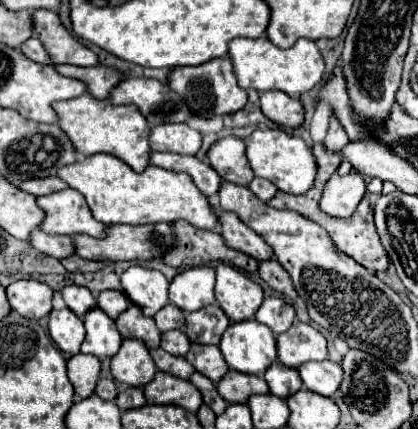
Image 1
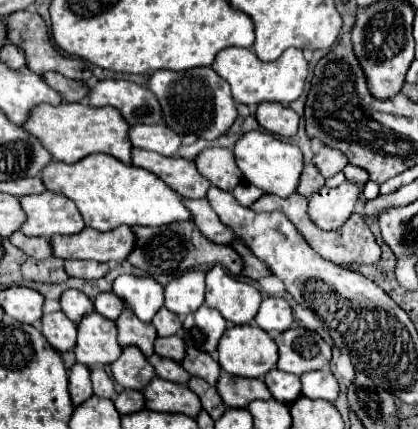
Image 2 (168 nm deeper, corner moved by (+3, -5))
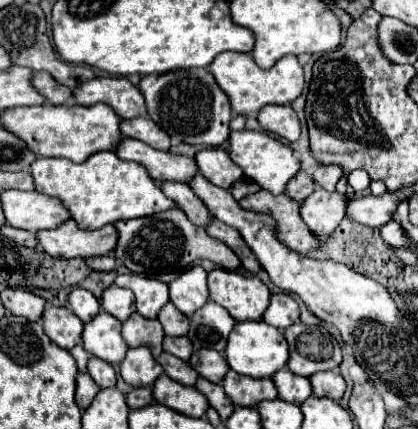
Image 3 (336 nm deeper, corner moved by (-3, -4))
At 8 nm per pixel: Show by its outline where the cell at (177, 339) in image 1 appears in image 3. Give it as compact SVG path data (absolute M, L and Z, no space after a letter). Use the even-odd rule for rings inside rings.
M166 336L164 338L164 350L178 356L180 360L188 360L192 354L192 342L188 338L174 338L174 336Z

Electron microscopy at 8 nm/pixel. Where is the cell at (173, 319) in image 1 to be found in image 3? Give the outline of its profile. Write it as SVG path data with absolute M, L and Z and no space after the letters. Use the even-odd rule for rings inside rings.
M168 302L160 310L158 320L160 320L166 336L186 336L188 334L188 318L172 302Z

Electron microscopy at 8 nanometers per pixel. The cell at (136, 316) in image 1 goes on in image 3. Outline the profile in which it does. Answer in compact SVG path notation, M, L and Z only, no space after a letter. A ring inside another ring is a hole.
M134 312L126 322L124 322L124 328L122 328L122 338L126 340L126 344L130 348L136 348L136 346L148 346L150 352L156 356L160 356L162 352L162 338L164 338L164 332L162 332L162 324L158 320L148 320L144 316L140 316L138 312Z

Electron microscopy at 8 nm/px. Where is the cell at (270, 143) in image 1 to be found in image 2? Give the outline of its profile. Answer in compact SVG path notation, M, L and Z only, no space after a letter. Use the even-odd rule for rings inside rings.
M248 131L236 141L236 145L232 147L232 153L234 153L236 165L244 173L244 177L252 185L262 189L264 193L288 197L296 191L300 173L302 173L302 153L298 147L294 147L286 141L280 141L274 135L264 133L264 131Z

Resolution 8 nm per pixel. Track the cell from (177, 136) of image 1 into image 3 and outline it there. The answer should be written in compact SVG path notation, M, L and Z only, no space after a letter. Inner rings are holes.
M152 118L122 120L120 130L124 136L140 140L156 150L170 150L170 136Z

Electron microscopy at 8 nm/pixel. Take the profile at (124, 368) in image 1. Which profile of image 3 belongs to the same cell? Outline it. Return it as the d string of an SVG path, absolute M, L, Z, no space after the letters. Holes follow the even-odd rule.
M146 346L130 348L126 358L120 362L120 376L130 386L152 386L162 372L164 370Z

